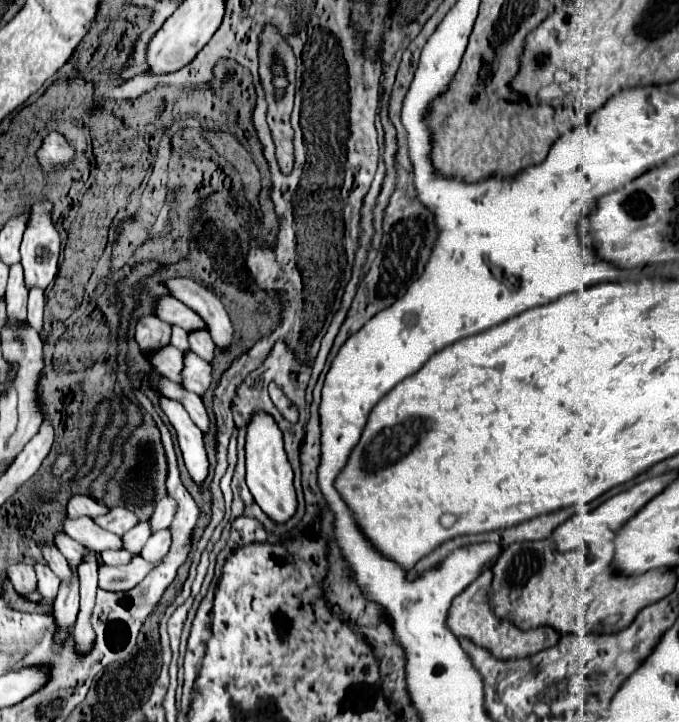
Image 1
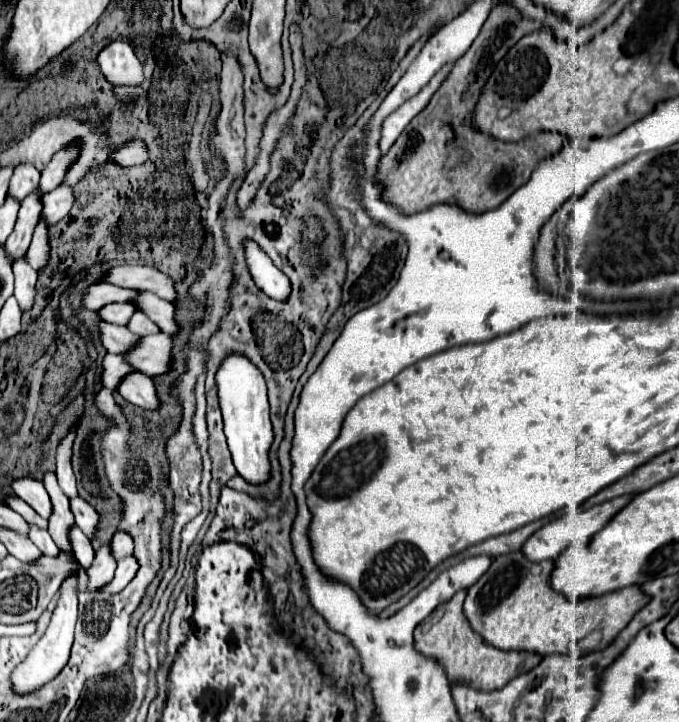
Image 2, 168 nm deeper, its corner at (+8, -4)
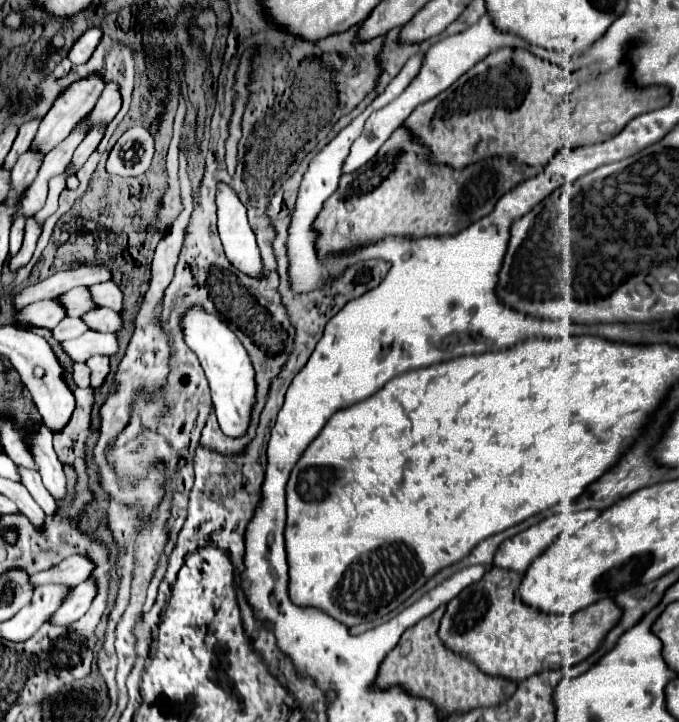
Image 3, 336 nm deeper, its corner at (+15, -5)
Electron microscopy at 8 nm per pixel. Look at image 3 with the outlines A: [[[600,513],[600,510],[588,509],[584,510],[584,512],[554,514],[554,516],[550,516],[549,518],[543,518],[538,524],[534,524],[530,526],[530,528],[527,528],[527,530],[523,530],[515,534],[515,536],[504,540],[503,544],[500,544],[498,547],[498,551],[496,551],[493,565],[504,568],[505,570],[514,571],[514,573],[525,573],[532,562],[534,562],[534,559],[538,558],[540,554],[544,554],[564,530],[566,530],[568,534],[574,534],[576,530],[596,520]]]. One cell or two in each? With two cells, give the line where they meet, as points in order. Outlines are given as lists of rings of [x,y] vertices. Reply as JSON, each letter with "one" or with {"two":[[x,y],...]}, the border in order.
{"A":"one"}

